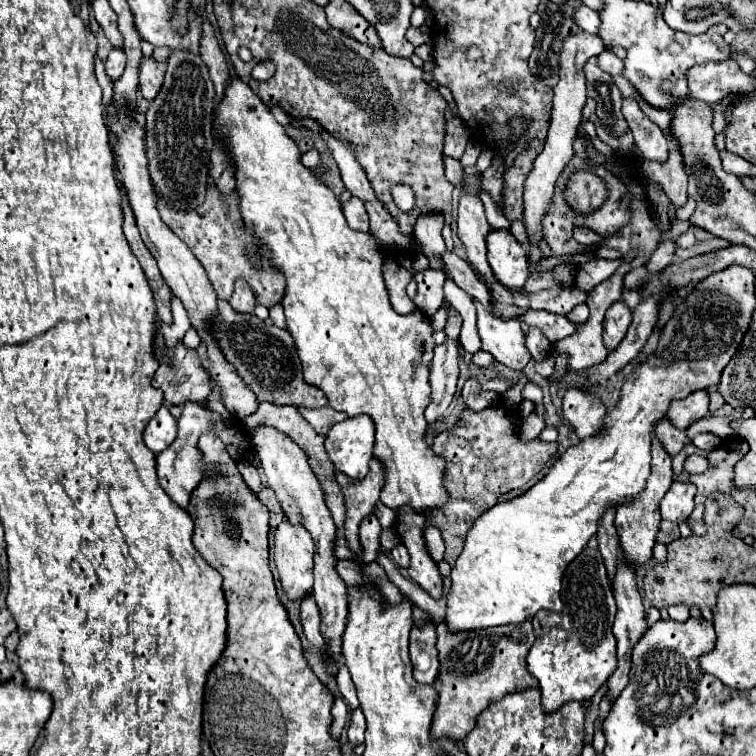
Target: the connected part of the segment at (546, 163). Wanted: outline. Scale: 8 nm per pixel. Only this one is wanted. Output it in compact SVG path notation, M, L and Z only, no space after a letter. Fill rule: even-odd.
M577 31L577 33L571 33L565 41L563 41L563 47L561 47L561 55L559 55L559 83L553 87L553 109L551 109L551 125L549 125L549 133L547 133L547 141L545 141L545 147L543 151L537 155L535 163L533 163L533 169L525 181L525 213L523 213L523 219L525 219L525 229L527 229L527 235L533 239L533 241L541 241L541 221L547 213L547 207L551 205L551 195L553 195L553 189L555 189L555 181L557 177L561 175L563 167L571 161L573 157L573 141L579 133L577 125L581 123L581 109L585 105L585 99L587 99L587 87L585 87L585 73L583 73L583 67L585 63L599 55L603 51L603 43L601 43L601 37L599 35L593 35L593 33L587 33L587 31Z

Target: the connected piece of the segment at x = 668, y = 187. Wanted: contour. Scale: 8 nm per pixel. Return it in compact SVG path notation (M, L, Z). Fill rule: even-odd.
M679 147L671 149L665 165L645 159L641 161L639 169L647 179L653 177L653 181L657 181L665 189L665 195L669 197L669 201L673 201L675 209L687 201L687 175Z

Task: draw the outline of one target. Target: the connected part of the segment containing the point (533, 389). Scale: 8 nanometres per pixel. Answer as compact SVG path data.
M527 383L525 387L523 387L523 391L521 391L521 397L523 399L527 399L527 401L535 401L537 403L537 411L543 415L545 413L545 407L543 407L543 391L541 391L541 387L537 385L537 383Z

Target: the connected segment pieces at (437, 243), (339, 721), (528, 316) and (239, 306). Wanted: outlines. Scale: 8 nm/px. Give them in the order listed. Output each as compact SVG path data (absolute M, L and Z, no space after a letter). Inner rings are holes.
M427 213L427 215L419 217L413 227L413 237L425 245L425 255L431 261L433 269L443 269L441 259L437 257L439 253L445 251L445 241L441 237L443 223L445 223L443 215Z
M335 699L335 705L333 705L333 729L335 731L331 731L331 735L335 739L339 739L339 735L341 735L339 729L345 727L345 721L347 721L347 705L343 699Z
M525 311L519 321L525 321L531 327L539 327L551 343L561 341L577 331L577 327L565 315L555 315L547 311Z
M239 279L235 283L235 291L233 291L229 303L231 303L233 311L237 311L237 313L253 313L253 309L255 309L255 297L253 297L251 287L245 281Z

